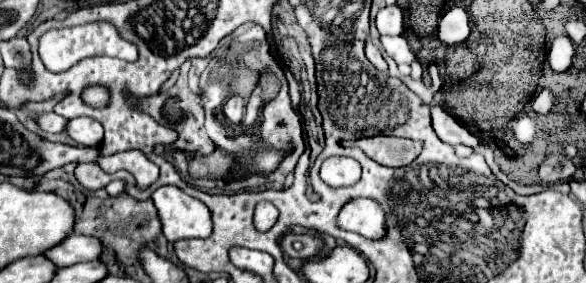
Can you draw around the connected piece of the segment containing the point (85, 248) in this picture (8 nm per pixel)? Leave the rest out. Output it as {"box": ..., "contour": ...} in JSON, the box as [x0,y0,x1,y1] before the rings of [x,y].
{"box":[43,233,101,267],"contour":[[[73,233],[69,239],[47,249],[43,255],[49,261],[53,261],[53,265],[67,267],[67,265],[75,265],[81,261],[93,261],[99,257],[99,253],[101,253],[101,243],[95,237]]]}

